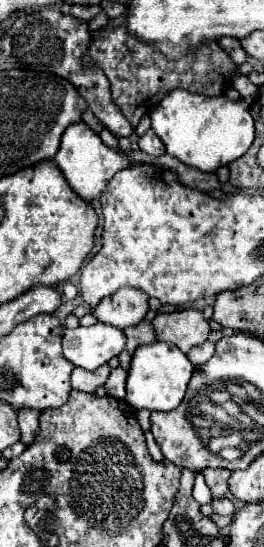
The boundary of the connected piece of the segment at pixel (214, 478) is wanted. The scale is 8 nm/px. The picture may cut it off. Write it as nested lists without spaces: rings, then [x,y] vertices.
[[[205,469],[205,471],[203,471],[205,483],[207,483],[207,487],[211,489],[213,497],[219,499],[219,497],[227,495],[227,491],[229,491],[229,487],[227,487],[229,475],[231,475],[231,471],[227,471],[227,469]]]

